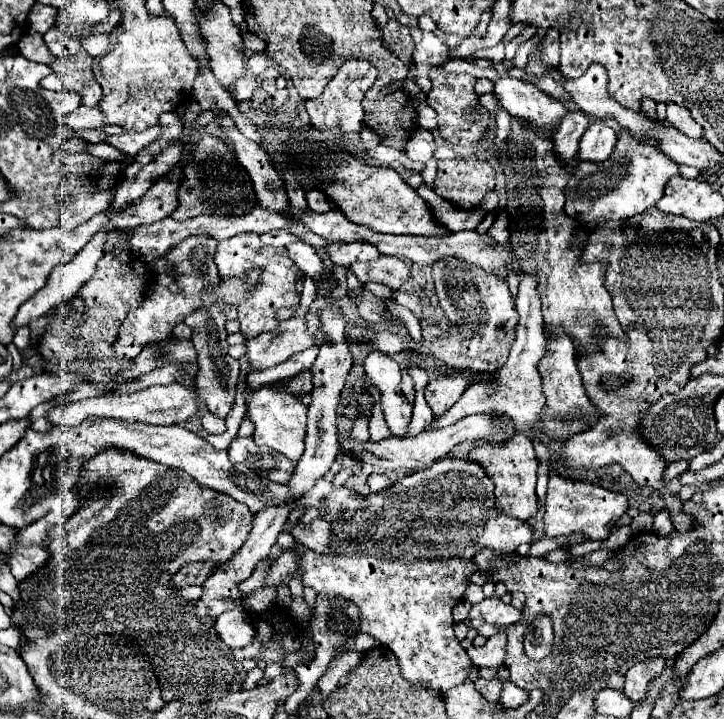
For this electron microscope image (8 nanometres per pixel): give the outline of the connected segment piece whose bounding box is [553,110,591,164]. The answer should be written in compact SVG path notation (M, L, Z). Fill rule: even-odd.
M569 110L567 118L563 118L559 130L553 136L555 142L555 154L565 164L571 162L577 156L579 150L579 138L591 124L591 116L583 114L581 110Z

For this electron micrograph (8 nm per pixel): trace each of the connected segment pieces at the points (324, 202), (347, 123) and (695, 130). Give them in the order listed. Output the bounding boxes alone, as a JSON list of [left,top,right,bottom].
[[307,188,331,212],[307,60,377,134],[667,102,703,138]]

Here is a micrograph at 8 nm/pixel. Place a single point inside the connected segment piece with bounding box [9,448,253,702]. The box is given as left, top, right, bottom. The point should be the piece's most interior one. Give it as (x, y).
(110, 564)

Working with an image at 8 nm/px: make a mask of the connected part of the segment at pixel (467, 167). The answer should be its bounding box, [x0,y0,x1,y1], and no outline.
[435,160,495,210]

